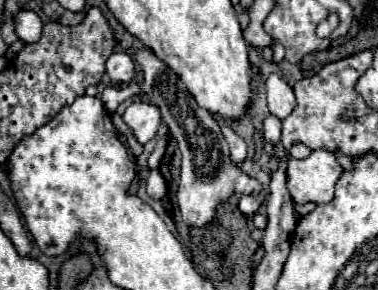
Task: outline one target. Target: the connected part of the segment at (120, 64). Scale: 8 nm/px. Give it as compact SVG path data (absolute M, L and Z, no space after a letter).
M114 52L106 60L106 74L112 82L130 82L134 76L134 60L126 52Z

